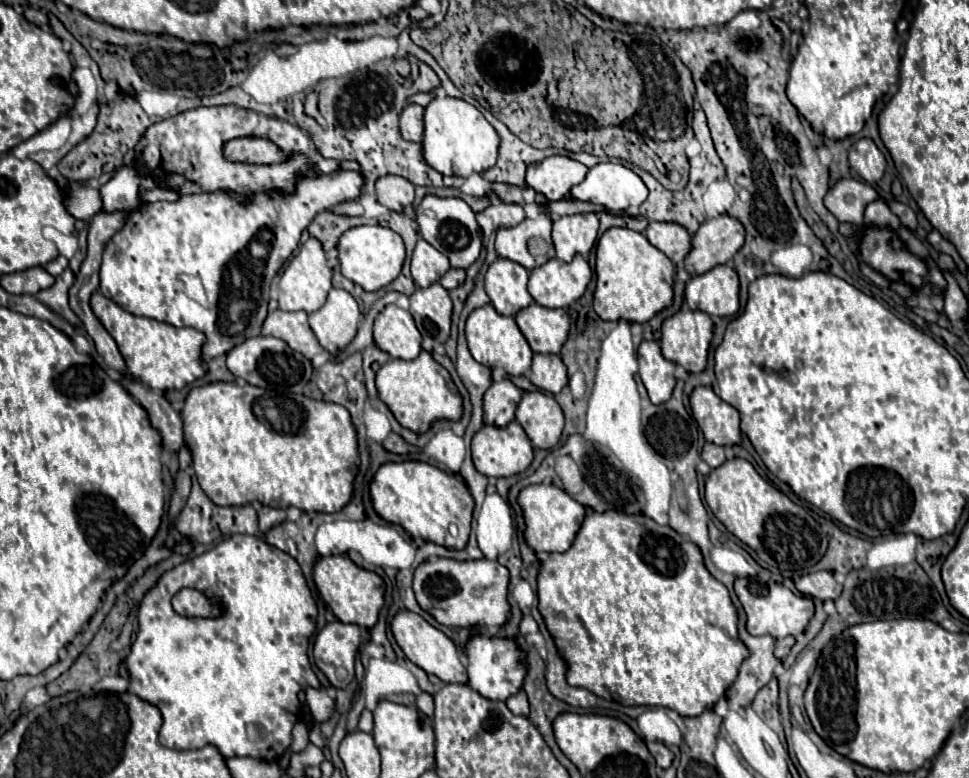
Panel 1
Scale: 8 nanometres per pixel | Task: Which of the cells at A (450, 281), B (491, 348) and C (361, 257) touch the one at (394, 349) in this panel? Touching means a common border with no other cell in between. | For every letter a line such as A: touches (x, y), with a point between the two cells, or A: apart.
A: apart
B: apart
C: apart

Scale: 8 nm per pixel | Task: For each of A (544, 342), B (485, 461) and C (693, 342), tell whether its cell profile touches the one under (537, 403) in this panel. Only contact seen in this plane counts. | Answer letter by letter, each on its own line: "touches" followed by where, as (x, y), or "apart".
A: apart
B: touches (525, 434)
C: apart

